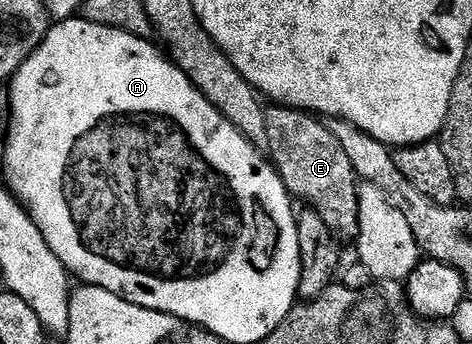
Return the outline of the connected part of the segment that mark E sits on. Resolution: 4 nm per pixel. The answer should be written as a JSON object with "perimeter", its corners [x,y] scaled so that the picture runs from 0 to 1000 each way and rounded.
{"perimeter":[[[606,305],[566,314],[564,355],[568,404],[561,430],[614,570],[633,587],[648,584],[640,590],[667,608],[686,648],[695,648],[710,689],[756,692],[763,648],[763,517],[746,485],[746,471],[737,465],[729,427],[720,427],[720,413],[712,407],[712,392],[703,392],[703,381],[695,381],[691,360],[672,337],[636,317],[612,317]]]}

